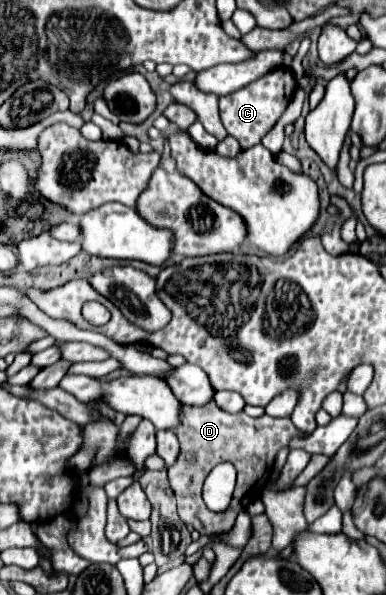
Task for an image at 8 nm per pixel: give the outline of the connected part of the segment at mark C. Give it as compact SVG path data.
M274 68L274 72L268 72L262 76L262 80L256 80L254 84L248 84L228 96L219 99L219 112L222 124L230 136L234 136L242 150L258 144L262 136L278 122L282 112L288 108L294 92L296 92L296 76L290 70L290 84L286 82L286 68Z

